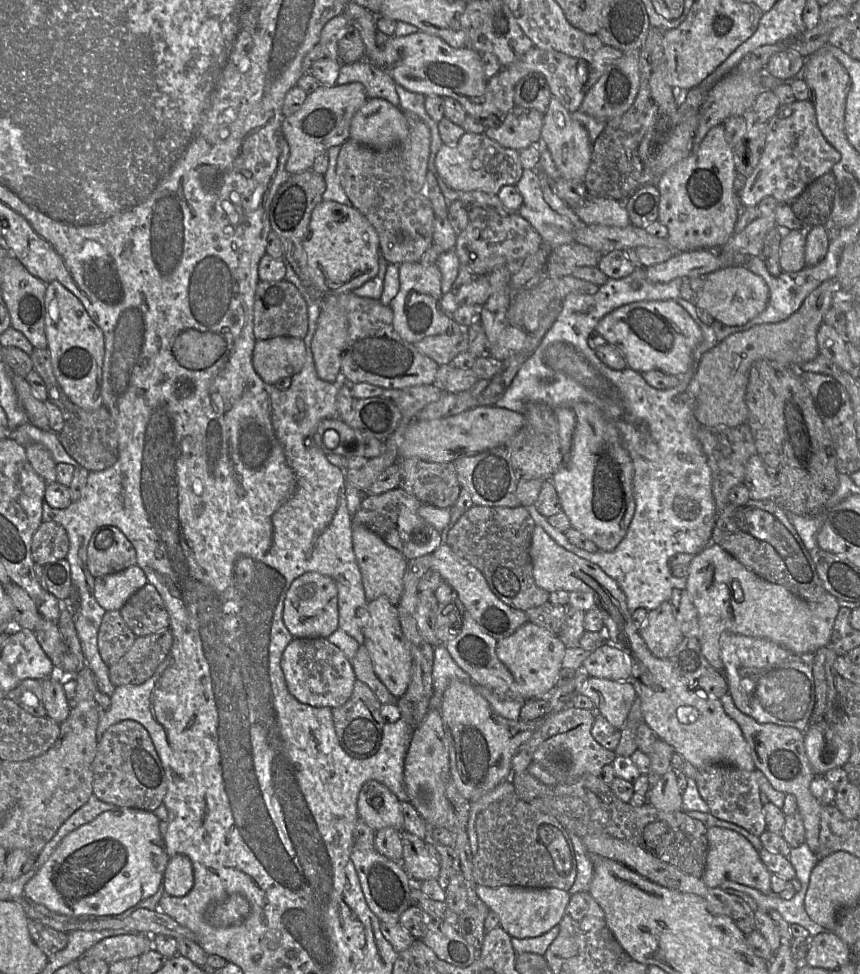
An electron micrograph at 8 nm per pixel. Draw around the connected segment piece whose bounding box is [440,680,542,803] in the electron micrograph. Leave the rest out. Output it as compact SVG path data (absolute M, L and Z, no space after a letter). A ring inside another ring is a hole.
M458 680L451 681L445 689L440 714L448 739L450 776L459 793L471 803L510 779L515 751L529 740L542 720L506 719L493 710L473 685Z

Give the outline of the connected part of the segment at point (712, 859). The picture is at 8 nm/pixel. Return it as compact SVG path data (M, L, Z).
M709 827L707 828L707 840L708 853L701 879L708 888L720 887L722 883L732 881L757 889L765 895L773 894L771 873L747 838L733 830Z

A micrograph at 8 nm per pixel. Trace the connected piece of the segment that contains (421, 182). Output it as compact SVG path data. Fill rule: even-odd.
M406 113L409 136L401 145L387 150L375 150L352 139L340 147L336 173L341 186L352 203L375 228L380 241L381 256L391 264L419 262L422 255L433 245L435 214L428 197L428 160L431 148L431 131L414 113Z

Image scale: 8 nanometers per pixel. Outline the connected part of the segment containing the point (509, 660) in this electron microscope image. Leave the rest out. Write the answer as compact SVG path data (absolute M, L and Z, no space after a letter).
M530 621L496 644L497 657L511 672L525 700L544 698L556 687L565 651L566 645L557 635Z

